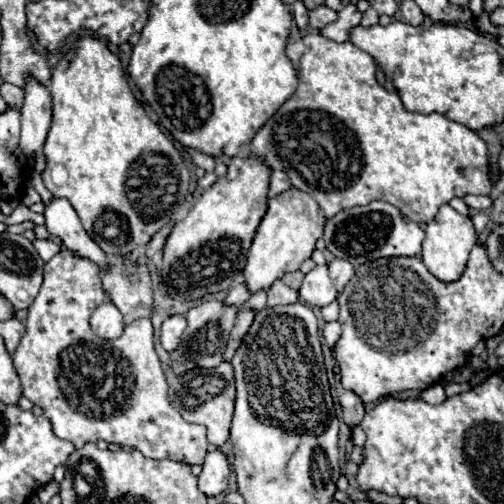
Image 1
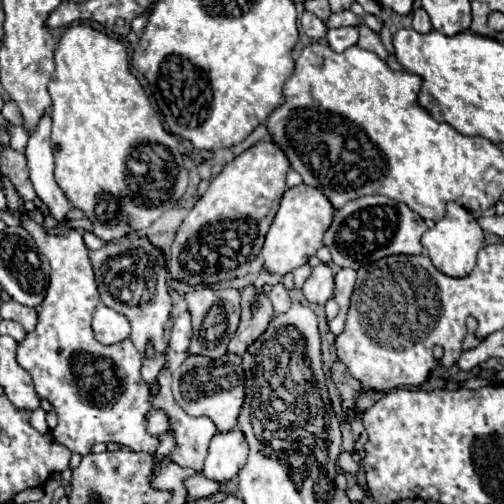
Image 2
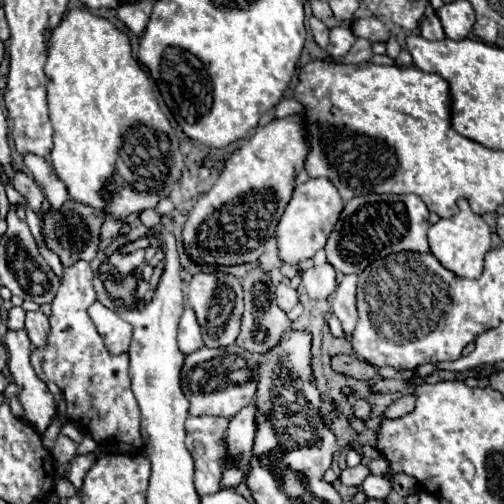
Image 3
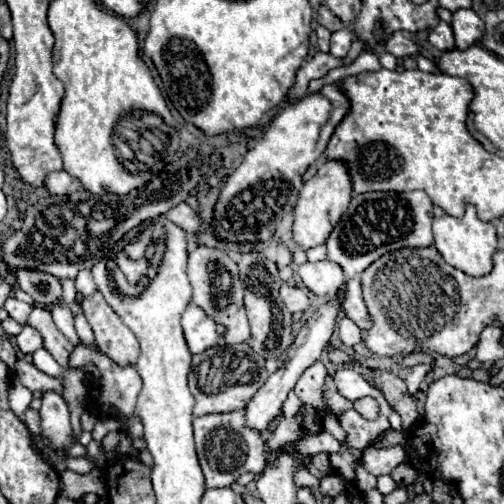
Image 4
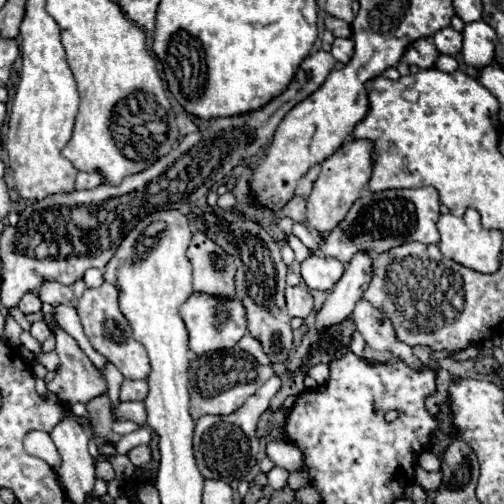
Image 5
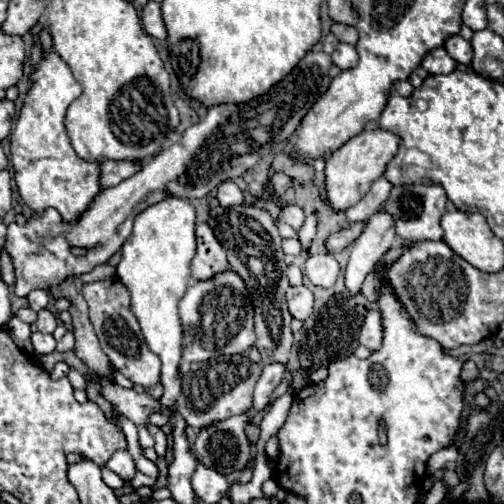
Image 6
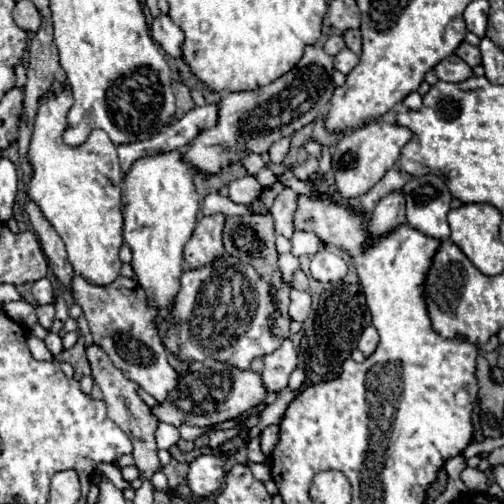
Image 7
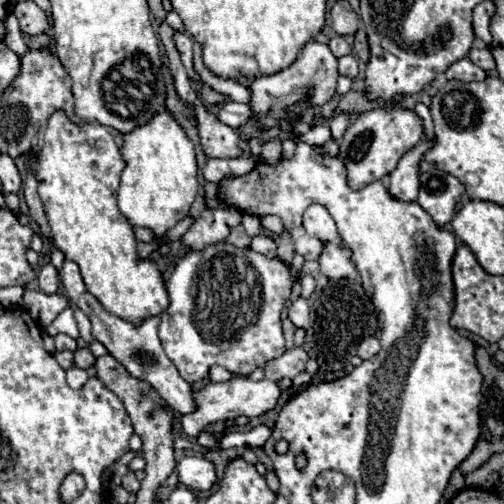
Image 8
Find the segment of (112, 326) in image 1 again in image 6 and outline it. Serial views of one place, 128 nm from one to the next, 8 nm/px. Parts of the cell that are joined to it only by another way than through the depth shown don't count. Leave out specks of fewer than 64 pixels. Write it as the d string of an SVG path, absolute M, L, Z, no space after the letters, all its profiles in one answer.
M106 278L84 284L84 300L88 302L88 316L94 326L94 332L112 366L116 366L134 384L140 384L144 388L156 386L160 382L160 358L148 352L138 320L136 316L132 316L132 310L128 308L128 290L120 284L120 280Z

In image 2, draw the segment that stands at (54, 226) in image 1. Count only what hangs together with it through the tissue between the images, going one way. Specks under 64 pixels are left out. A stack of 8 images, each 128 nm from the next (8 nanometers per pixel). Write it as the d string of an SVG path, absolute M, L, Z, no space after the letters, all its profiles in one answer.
M44 114L38 120L34 132L30 132L30 136L28 136L24 156L26 156L28 168L30 168L30 180L34 184L38 198L48 206L50 216L62 224L62 222L68 222L68 212L72 210L72 206L54 180L50 124L52 124L50 114Z

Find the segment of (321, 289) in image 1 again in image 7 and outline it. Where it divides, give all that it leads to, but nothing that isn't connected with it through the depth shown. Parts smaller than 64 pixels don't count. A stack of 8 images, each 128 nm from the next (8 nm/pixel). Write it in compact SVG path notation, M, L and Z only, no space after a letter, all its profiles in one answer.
M320 250L314 254L312 262L310 262L310 274L318 280L318 282L340 282L346 276L346 262L332 252Z

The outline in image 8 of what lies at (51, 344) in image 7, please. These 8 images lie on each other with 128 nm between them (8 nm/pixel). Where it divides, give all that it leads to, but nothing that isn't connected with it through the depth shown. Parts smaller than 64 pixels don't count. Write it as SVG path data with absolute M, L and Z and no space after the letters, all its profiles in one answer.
M56 334L54 336L54 348L56 348L56 352L60 352L60 350L76 350L76 340L74 338L70 338L68 334Z

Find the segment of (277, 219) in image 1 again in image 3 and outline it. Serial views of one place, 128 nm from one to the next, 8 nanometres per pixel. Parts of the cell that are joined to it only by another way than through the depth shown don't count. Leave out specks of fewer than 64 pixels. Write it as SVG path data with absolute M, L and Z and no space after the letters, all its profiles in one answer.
M308 180L304 184L298 184L292 192L292 198L276 226L276 240L278 240L278 256L286 264L300 264L302 260L312 258L328 240L328 234L332 232L340 212L344 208L344 200L340 200L340 194L336 192L334 184L328 184L328 180Z

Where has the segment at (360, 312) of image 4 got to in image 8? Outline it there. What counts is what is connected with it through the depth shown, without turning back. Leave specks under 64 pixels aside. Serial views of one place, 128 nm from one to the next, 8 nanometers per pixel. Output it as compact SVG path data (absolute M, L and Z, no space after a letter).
M368 336L368 338L364 338L362 344L358 346L358 356L360 356L362 360L368 360L368 358L376 356L378 352L380 352L380 342L378 342L376 336Z

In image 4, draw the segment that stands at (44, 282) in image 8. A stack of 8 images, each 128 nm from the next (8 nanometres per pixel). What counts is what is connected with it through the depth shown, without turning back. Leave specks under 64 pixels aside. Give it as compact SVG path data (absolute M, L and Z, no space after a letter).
M8 298L8 300L6 300L6 304L4 304L4 308L8 310L10 318L12 318L12 320L16 320L20 326L24 326L24 324L26 324L26 320L28 320L28 312L32 310L32 308L30 308L30 304L20 302L20 300L14 300L14 298Z

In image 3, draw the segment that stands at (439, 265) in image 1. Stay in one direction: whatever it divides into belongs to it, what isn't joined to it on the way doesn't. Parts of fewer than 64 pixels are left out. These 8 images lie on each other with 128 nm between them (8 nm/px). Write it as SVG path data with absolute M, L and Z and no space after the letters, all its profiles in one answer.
M458 200L456 204L458 204L460 212L454 218L444 218L444 220L436 222L434 226L430 226L430 230L428 230L430 252L438 258L438 262L444 268L454 272L456 276L476 278L476 276L480 276L480 272L484 268L484 254L490 250L492 232L488 228L488 224L470 210L466 200Z

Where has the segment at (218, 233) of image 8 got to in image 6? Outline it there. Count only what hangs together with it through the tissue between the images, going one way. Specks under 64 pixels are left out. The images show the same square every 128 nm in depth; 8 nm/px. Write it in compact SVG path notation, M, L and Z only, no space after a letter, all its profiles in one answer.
M206 222L196 224L196 242L196 256L192 260L194 280L210 280L230 268L224 248L220 246L216 236L212 234L212 228L208 228Z

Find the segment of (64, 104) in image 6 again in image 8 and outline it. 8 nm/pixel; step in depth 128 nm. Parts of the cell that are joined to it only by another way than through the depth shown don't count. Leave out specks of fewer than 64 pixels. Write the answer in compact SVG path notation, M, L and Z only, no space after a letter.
M56 110L48 120L44 144L38 154L38 194L54 234L54 244L68 260L78 264L88 292L92 292L108 312L132 322L142 322L148 316L166 312L170 300L162 276L154 262L136 258L134 228L124 220L124 216L120 216L120 210L116 208L116 188L120 182L120 172L124 170L124 160L108 128L100 124L74 122L64 110Z

